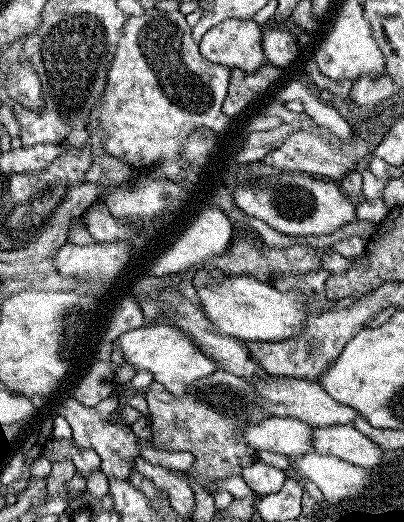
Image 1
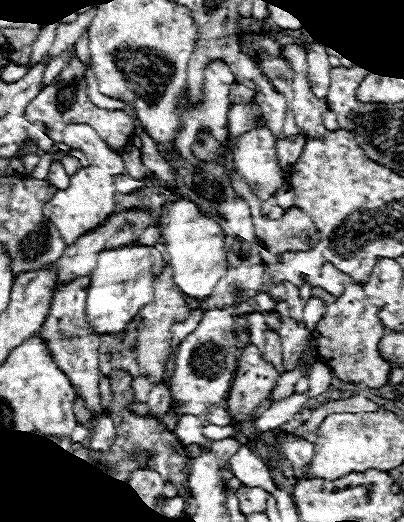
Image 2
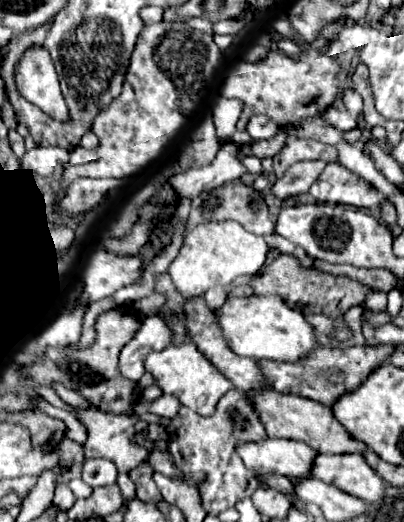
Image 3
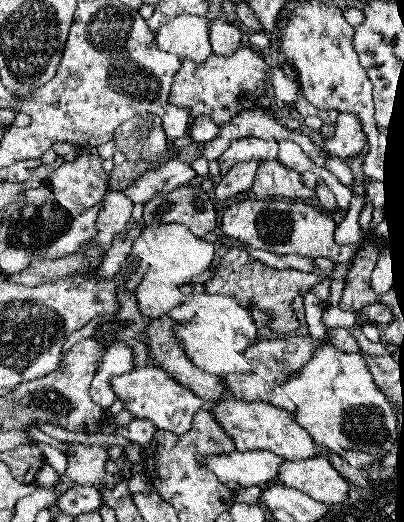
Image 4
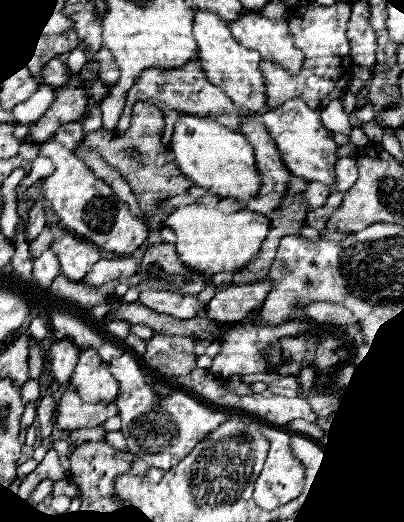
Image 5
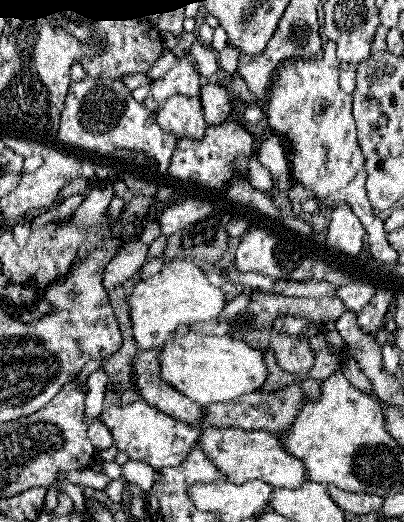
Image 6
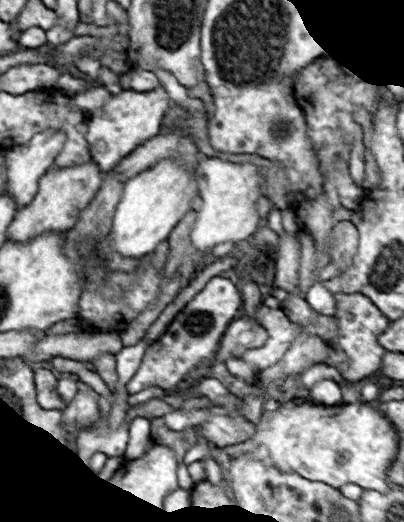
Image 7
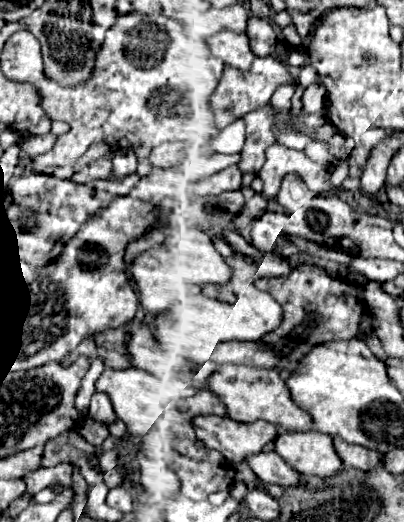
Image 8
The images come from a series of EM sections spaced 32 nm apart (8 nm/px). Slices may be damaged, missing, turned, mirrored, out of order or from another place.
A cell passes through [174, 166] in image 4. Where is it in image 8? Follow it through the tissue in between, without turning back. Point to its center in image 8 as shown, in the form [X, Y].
[231, 179]

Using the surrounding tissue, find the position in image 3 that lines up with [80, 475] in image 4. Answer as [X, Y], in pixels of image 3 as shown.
[101, 448]

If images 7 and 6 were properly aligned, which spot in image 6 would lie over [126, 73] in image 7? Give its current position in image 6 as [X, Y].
[101, 458]

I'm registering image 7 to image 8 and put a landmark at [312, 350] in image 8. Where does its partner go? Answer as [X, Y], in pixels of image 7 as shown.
[82, 266]

